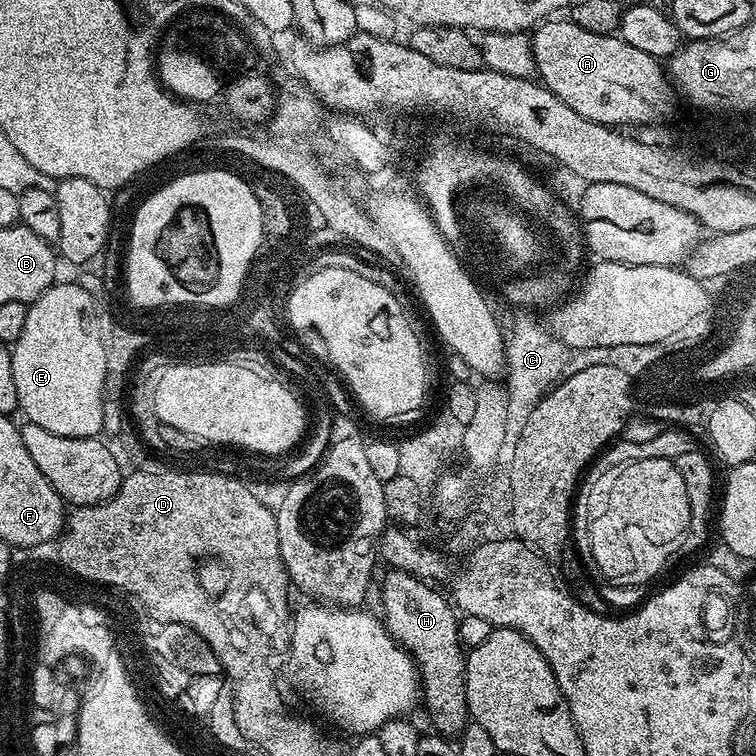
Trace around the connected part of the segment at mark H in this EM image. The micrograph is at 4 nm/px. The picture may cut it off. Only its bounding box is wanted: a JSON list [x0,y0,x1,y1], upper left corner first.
[380,570,470,738]

